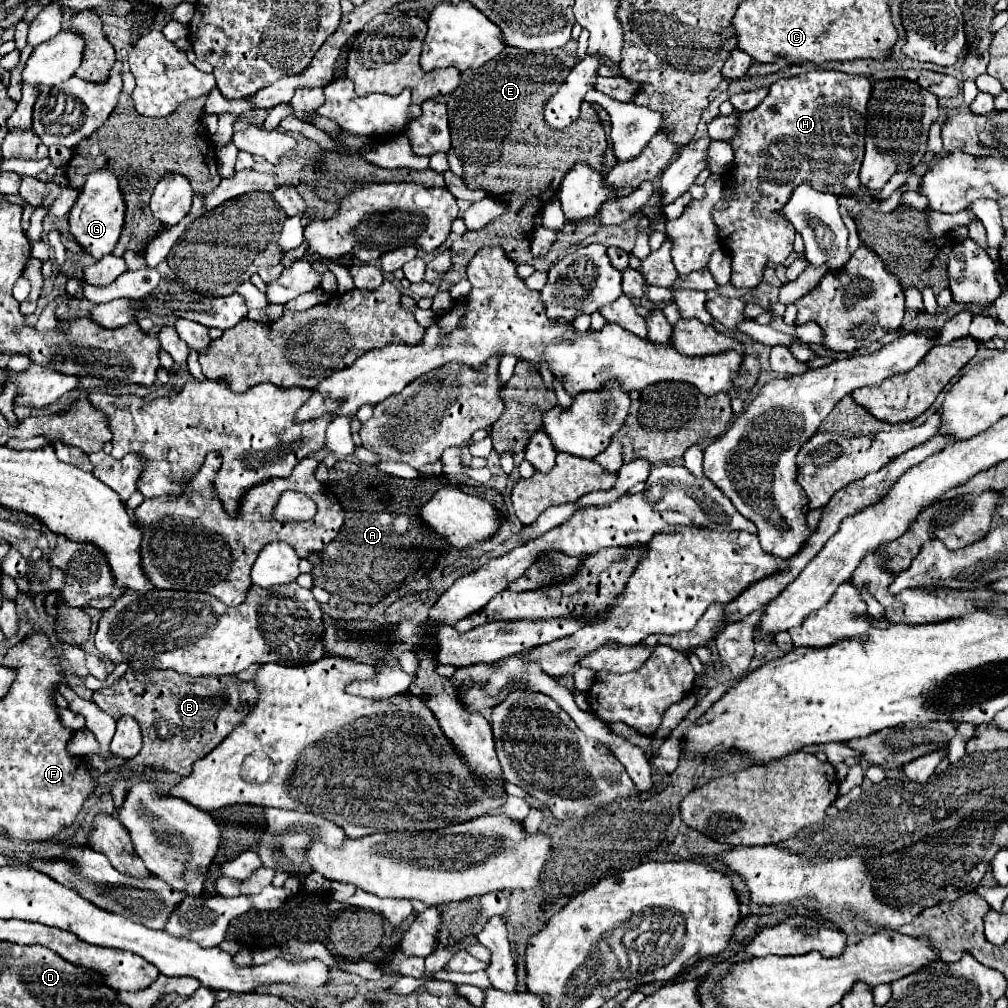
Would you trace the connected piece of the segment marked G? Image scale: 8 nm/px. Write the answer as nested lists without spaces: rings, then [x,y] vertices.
[[[111,168],[97,170],[87,176],[85,186],[81,188],[81,194],[75,202],[75,206],[69,212],[69,232],[73,238],[95,258],[113,252],[115,244],[119,242],[119,236],[123,232],[123,220],[125,220],[125,198],[119,188],[119,178]]]

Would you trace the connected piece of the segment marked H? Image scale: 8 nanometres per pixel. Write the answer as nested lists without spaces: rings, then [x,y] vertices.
[[[815,70],[799,74],[793,78],[777,80],[767,98],[749,112],[739,114],[739,134],[729,142],[735,152],[731,178],[737,186],[737,198],[729,204],[727,210],[721,210],[717,204],[713,210],[715,224],[719,226],[721,244],[729,248],[731,256],[731,284],[735,288],[755,288],[763,280],[765,266],[779,266],[793,254],[795,228],[789,222],[779,218],[779,206],[787,202],[791,190],[799,182],[807,182],[817,190],[839,192],[851,186],[859,186],[859,168],[863,160],[863,138],[865,138],[865,116],[867,102],[871,96],[871,78],[853,76],[837,70]]]

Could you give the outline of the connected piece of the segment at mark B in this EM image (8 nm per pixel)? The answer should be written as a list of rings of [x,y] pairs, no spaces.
[[[127,670],[111,686],[95,690],[93,702],[105,714],[113,716],[115,720],[129,714],[139,722],[141,734],[143,734],[143,748],[137,754],[137,758],[133,760],[133,764],[127,764],[133,772],[143,772],[143,768],[151,766],[151,768],[165,768],[169,772],[187,776],[187,774],[191,774],[193,764],[199,758],[203,758],[207,752],[211,752],[227,734],[231,734],[235,730],[235,726],[239,726],[239,722],[243,722],[243,718],[255,708],[257,696],[259,696],[259,690],[255,688],[253,682],[245,682],[245,680],[239,680],[237,676],[229,676],[229,674],[219,676],[219,678],[215,678],[215,676],[193,678],[193,676],[177,674],[173,670],[145,670],[145,672]]]

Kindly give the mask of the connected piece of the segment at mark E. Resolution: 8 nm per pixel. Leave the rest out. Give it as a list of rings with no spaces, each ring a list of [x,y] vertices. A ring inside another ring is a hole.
[[[569,40],[563,48],[549,52],[507,46],[499,58],[493,58],[477,70],[465,70],[461,74],[461,84],[449,96],[447,108],[453,140],[451,146],[463,164],[463,182],[467,188],[481,188],[487,194],[501,198],[505,212],[479,232],[465,232],[453,242],[453,266],[443,274],[443,290],[463,280],[467,262],[479,248],[489,244],[503,246],[507,256],[519,264],[531,264],[537,270],[547,272],[551,266],[549,258],[553,260],[553,254],[541,258],[531,254],[535,218],[541,214],[545,204],[557,198],[565,174],[575,164],[585,162],[597,172],[603,170],[603,156],[607,150],[605,130],[589,102],[583,102],[581,116],[569,128],[553,130],[543,118],[545,102],[557,92],[569,70],[579,62],[573,48],[577,48],[577,40]],[[535,174],[553,178],[545,184],[543,180],[535,180]],[[535,190],[539,190],[539,194],[535,194]]]

